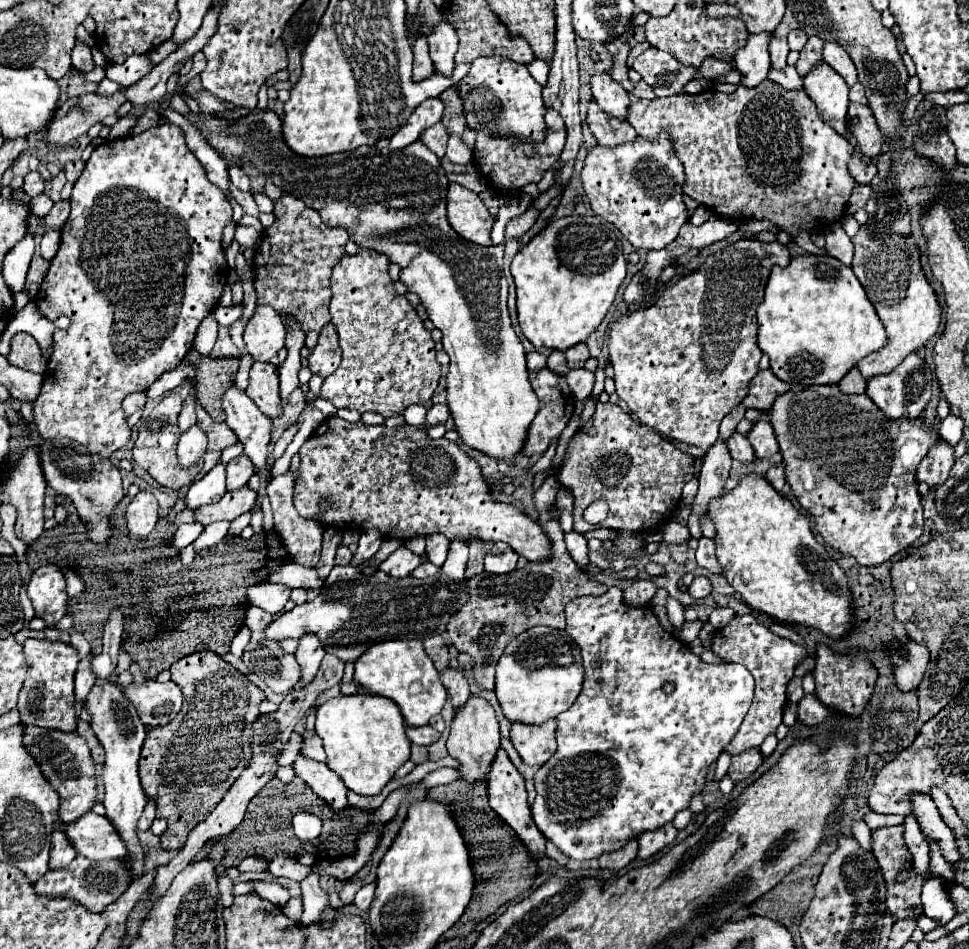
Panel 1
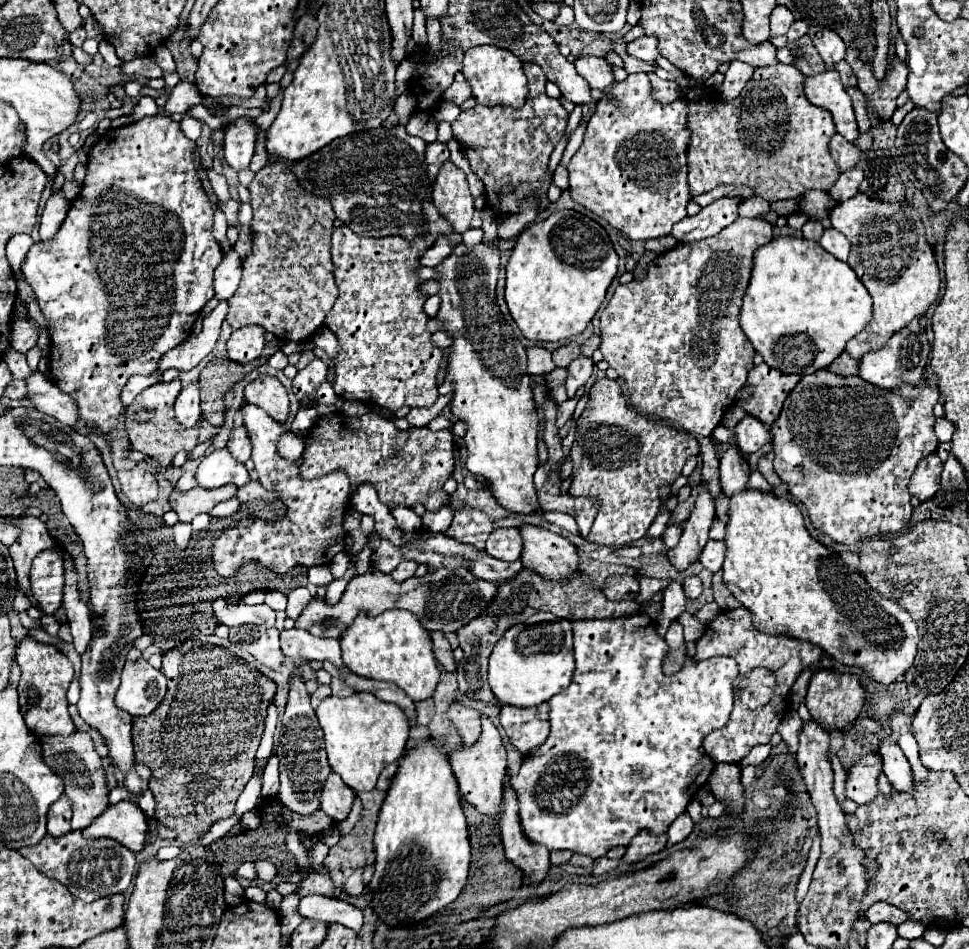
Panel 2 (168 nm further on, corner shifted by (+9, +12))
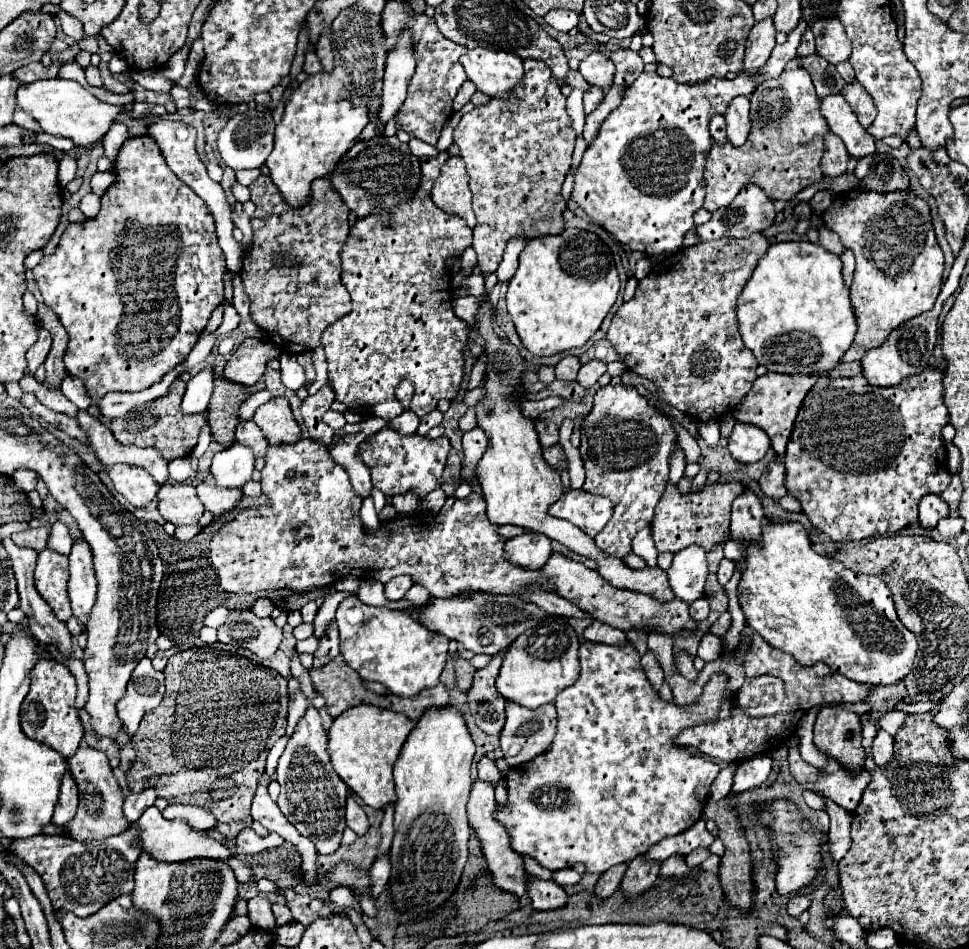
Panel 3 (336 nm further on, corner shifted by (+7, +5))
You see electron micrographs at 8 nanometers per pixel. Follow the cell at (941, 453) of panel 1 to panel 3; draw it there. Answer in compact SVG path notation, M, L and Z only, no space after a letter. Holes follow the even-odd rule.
M929 493L927 497L923 497L923 501L919 501L919 523L923 527L933 529L937 525L937 521L947 515L949 515L949 507L941 499L941 495Z

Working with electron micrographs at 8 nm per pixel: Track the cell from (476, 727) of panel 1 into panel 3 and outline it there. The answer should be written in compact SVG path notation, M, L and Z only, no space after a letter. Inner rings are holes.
M475 779L473 787L471 787L471 797L467 803L467 815L469 815L469 823L471 827L477 831L479 839L481 839L481 847L483 853L487 857L487 865L489 871L493 875L493 883L497 887L501 887L503 891L515 893L517 897L525 895L525 881L527 881L527 873L523 869L523 859L521 855L517 855L511 849L511 837L507 833L507 829L503 829L503 825L499 825L499 821L495 819L495 811L497 811L497 801L495 801L495 785L483 781L483 779Z

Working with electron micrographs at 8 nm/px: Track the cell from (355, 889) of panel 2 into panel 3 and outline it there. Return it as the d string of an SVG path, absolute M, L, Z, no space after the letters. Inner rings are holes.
M387 805L383 807L385 815L383 815L383 821L381 821L381 843L379 843L379 851L377 851L377 857L385 855L391 847L391 839L393 839L393 805Z

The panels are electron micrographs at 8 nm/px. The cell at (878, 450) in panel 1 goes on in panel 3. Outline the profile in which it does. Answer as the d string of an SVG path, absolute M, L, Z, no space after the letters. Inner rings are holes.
M927 367L923 373L915 377L903 379L895 387L871 387L863 375L851 377L851 379L831 379L829 375L821 375L819 381L811 387L807 397L803 399L803 405L799 409L795 427L791 431L787 451L785 451L785 485L789 495L793 495L799 503L803 513L809 517L813 527L821 529L825 535L831 537L835 543L851 543L851 541L861 541L869 537L883 537L883 535L895 535L903 527L911 525L917 521L917 503L923 495L927 493L943 493L945 487L951 481L951 473L947 469L947 451L945 443L941 439L941 429L947 425L949 413L943 403L943 373L937 369Z

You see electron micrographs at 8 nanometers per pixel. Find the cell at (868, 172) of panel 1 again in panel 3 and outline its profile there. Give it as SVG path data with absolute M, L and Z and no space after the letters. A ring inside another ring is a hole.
M827 133L827 137L825 137L825 155L821 159L823 173L829 175L829 177L839 177L847 171L847 161L849 161L849 153L847 153L843 141L837 135Z

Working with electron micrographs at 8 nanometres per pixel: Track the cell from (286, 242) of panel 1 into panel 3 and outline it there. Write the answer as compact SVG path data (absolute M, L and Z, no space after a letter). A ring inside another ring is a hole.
M259 175L251 185L251 201L255 203L255 213L251 215L251 225L255 231L253 247L243 257L243 269L239 271L243 279L245 293L251 301L251 319L259 325L269 339L281 347L285 353L307 353L321 343L321 333L339 317L351 311L351 299L341 283L341 261L339 251L349 235L347 215L349 209L341 197L331 189L331 181L315 179L311 183L311 199L303 207L291 207L283 201L279 189L269 175Z

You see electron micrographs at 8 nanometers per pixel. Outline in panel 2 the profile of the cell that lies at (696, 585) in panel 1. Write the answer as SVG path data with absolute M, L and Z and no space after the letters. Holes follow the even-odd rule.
M697 576L687 578L687 580L685 580L685 584L683 584L683 592L685 592L685 596L687 596L687 598L691 598L691 600L699 598L699 596L701 596L701 592L703 592L701 580L699 580Z

